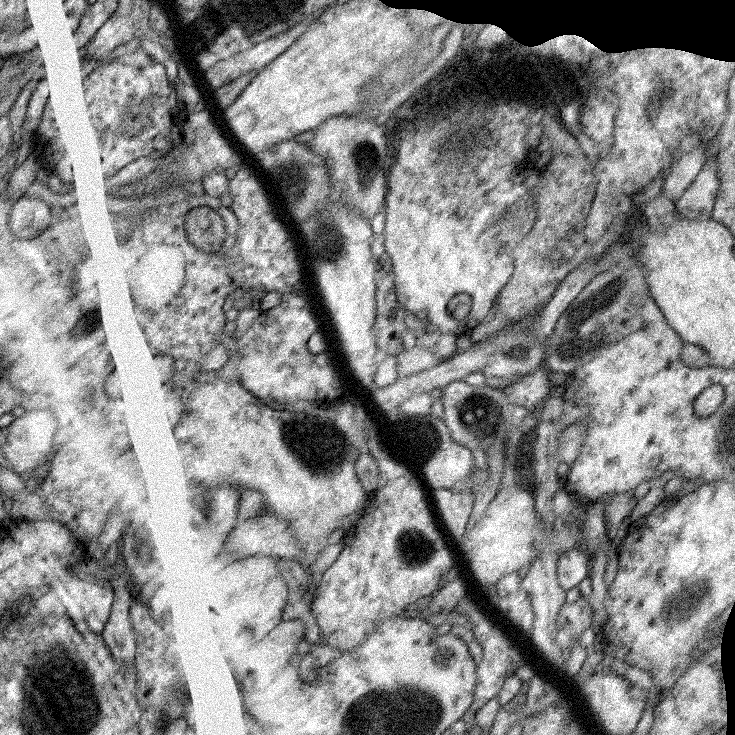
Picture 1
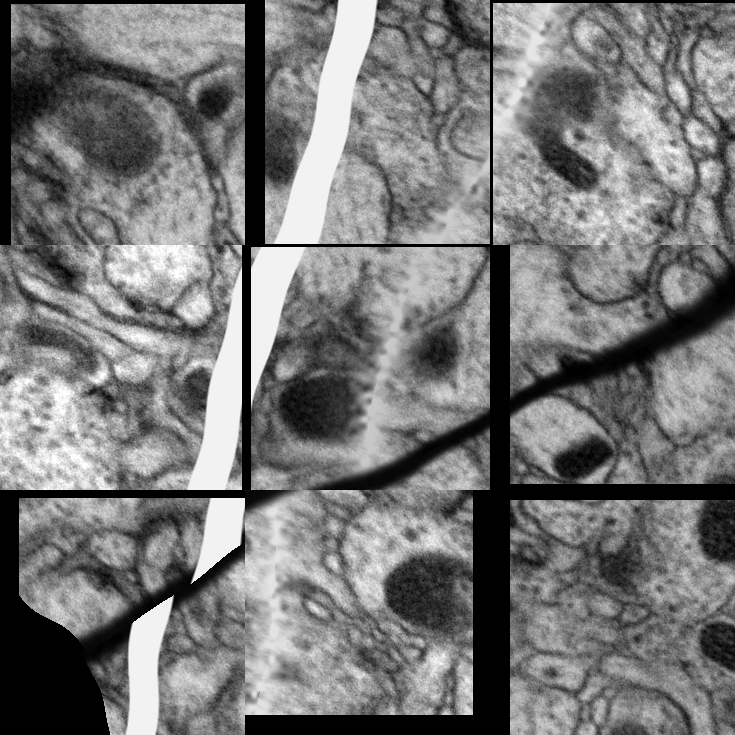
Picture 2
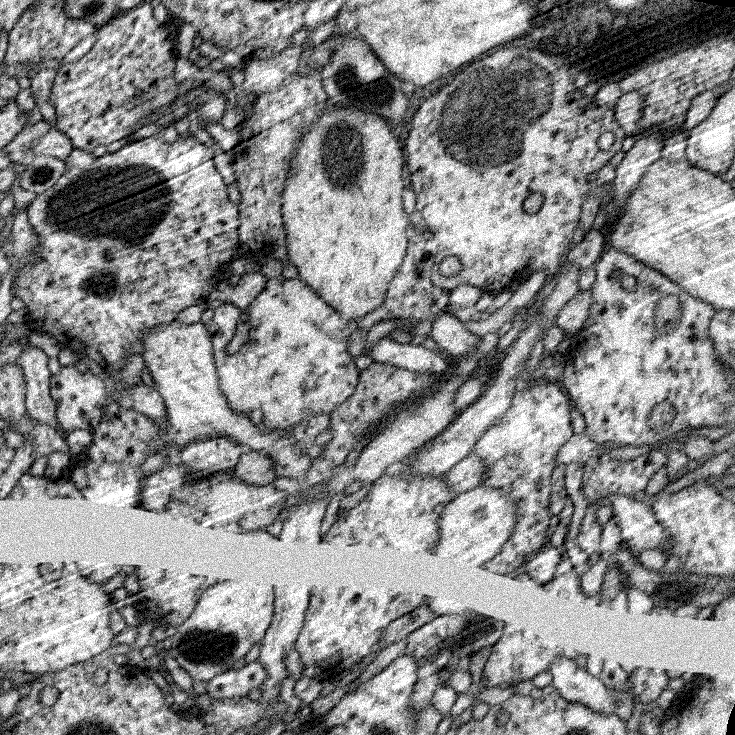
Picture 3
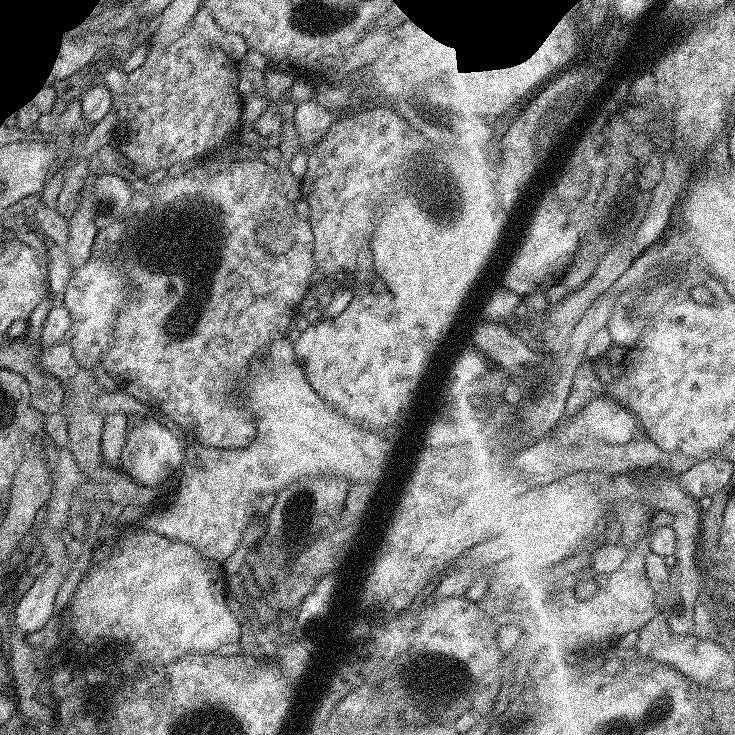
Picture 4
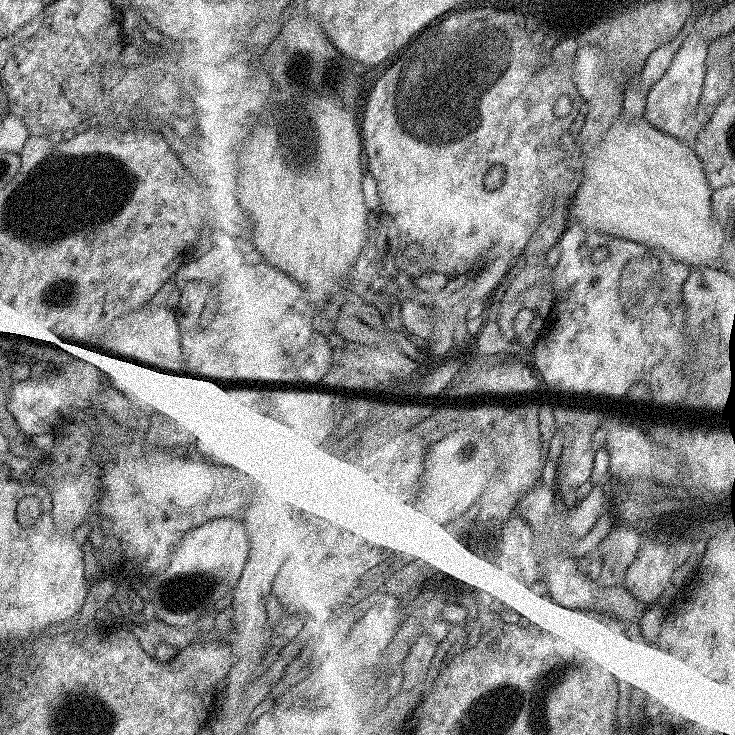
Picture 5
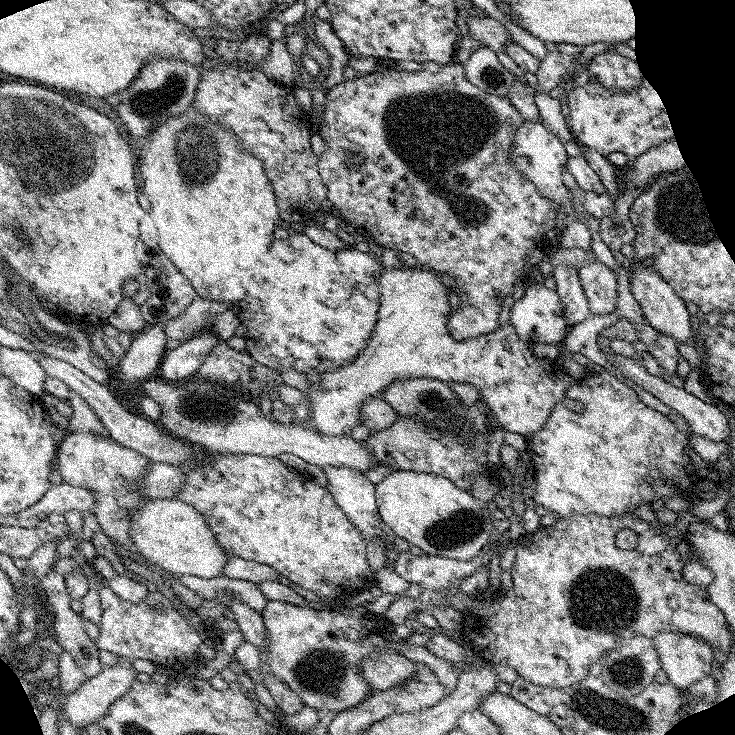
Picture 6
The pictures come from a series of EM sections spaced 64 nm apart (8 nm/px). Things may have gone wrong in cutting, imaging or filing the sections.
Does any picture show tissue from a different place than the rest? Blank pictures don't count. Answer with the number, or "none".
none

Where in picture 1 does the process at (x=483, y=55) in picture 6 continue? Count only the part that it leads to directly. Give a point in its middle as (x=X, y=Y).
(x=29, y=218)

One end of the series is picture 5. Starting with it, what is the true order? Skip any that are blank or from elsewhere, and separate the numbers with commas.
5, 3, 6, 4, 2, 1

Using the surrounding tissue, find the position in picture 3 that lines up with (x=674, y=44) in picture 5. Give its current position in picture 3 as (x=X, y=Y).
(x=721, y=88)

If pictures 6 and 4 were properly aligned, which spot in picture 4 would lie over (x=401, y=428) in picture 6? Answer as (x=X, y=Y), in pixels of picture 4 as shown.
(x=348, y=517)

